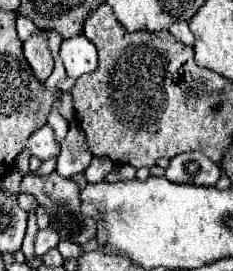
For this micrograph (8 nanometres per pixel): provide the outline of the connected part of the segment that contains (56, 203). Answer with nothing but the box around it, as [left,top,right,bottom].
[20,172,96,246]

